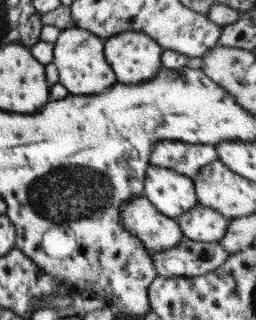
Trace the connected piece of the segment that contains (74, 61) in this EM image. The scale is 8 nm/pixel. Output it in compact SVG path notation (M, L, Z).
M83 28L60 30L52 47L52 62L58 71L58 82L73 95L95 95L103 93L116 82L113 70L103 55L104 39Z

